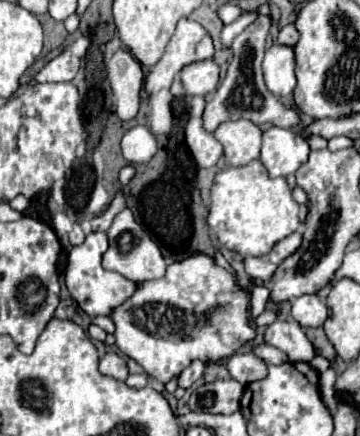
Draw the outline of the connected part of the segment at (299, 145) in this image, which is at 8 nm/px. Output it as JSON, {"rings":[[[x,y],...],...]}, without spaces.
{"rings":[[[278,126],[264,132],[260,160],[272,178],[294,174],[308,160],[308,154],[308,142],[298,132]]]}

